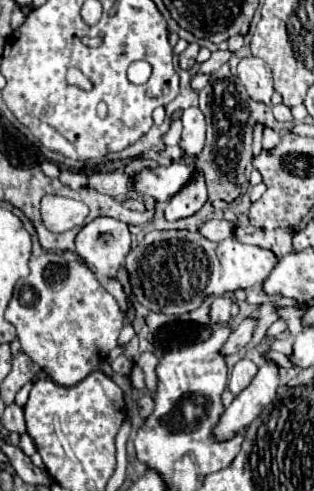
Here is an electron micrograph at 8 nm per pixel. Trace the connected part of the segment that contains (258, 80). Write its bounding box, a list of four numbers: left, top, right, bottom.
[237,58,273,104]

